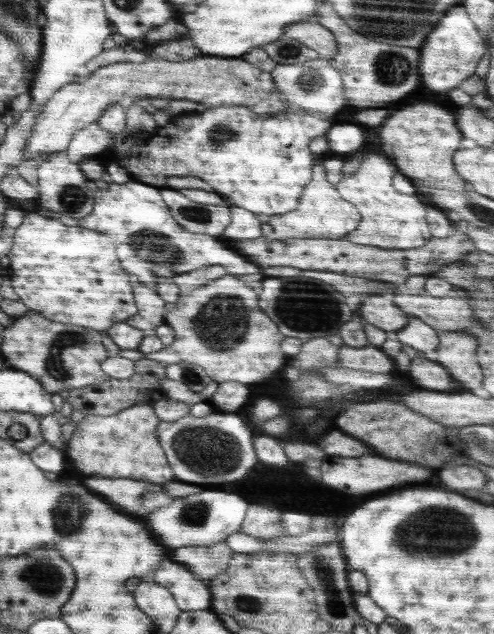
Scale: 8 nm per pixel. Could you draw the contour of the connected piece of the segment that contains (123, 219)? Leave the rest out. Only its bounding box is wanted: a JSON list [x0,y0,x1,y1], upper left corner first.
[79,184,260,284]

